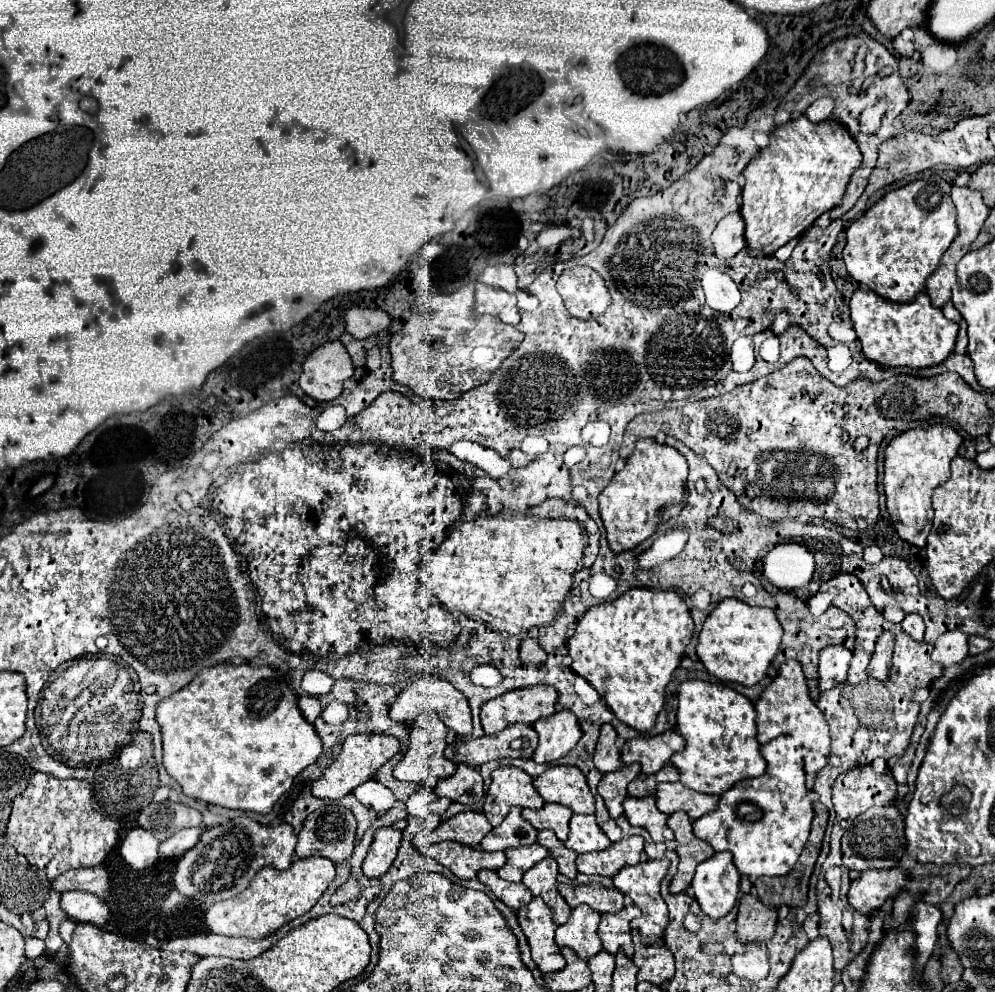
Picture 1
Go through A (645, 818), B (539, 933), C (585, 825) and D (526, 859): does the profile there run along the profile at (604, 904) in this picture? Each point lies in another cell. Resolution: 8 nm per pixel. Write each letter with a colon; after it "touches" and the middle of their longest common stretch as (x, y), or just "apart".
A: apart
B: apart
C: apart
D: apart

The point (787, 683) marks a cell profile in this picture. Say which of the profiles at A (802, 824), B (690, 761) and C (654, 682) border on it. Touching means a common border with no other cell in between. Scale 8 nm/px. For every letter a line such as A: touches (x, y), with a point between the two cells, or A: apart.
A: touches (784, 734)
B: touches (755, 725)
C: apart

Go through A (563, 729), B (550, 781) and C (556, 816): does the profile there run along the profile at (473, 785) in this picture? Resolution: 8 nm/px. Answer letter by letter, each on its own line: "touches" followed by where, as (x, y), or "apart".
A: apart
B: apart
C: apart

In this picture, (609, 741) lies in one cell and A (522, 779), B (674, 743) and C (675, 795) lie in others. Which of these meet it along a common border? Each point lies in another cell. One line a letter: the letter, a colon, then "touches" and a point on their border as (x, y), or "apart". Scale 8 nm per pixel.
A: apart
B: touches (620, 755)
C: apart

